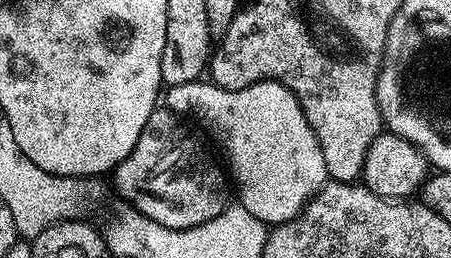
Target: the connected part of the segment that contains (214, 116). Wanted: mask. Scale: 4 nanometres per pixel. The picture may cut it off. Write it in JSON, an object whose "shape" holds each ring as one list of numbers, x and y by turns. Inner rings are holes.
{"shape":[[205,79,171,85,164,90,163,105,178,115,190,113,191,116,198,117,202,127,219,144,225,145,225,153,229,156,227,169,235,186,236,200,266,227,294,221,327,184,329,172,317,132,309,126,307,115,303,113,303,107,297,102,295,94,278,81,260,81,251,87,243,87,240,91,220,89]]}

